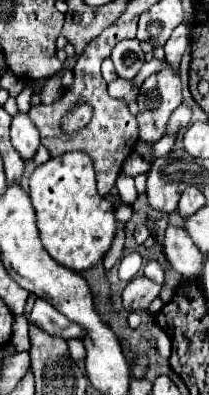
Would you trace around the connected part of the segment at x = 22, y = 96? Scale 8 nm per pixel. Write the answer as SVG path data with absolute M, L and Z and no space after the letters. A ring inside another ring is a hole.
M25 86L16 98L17 106L20 112L28 113L31 108L31 97L34 94L31 86Z

